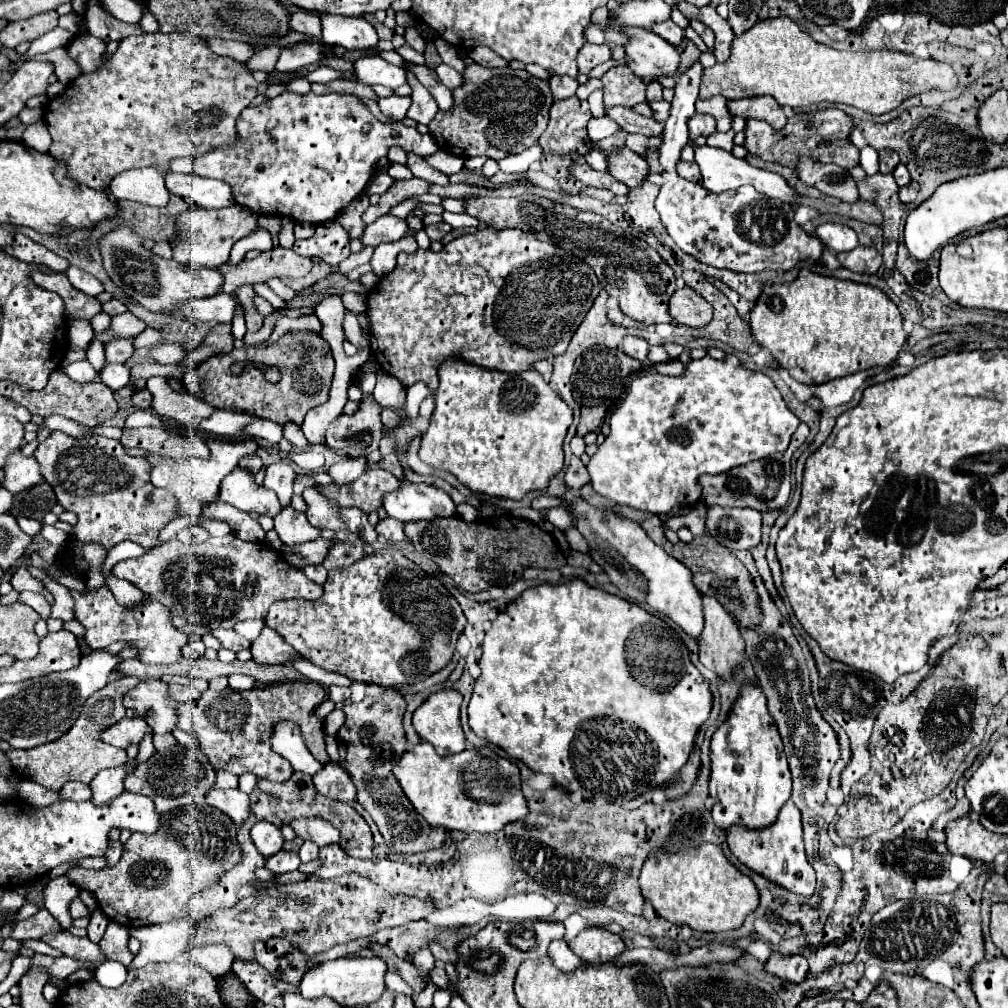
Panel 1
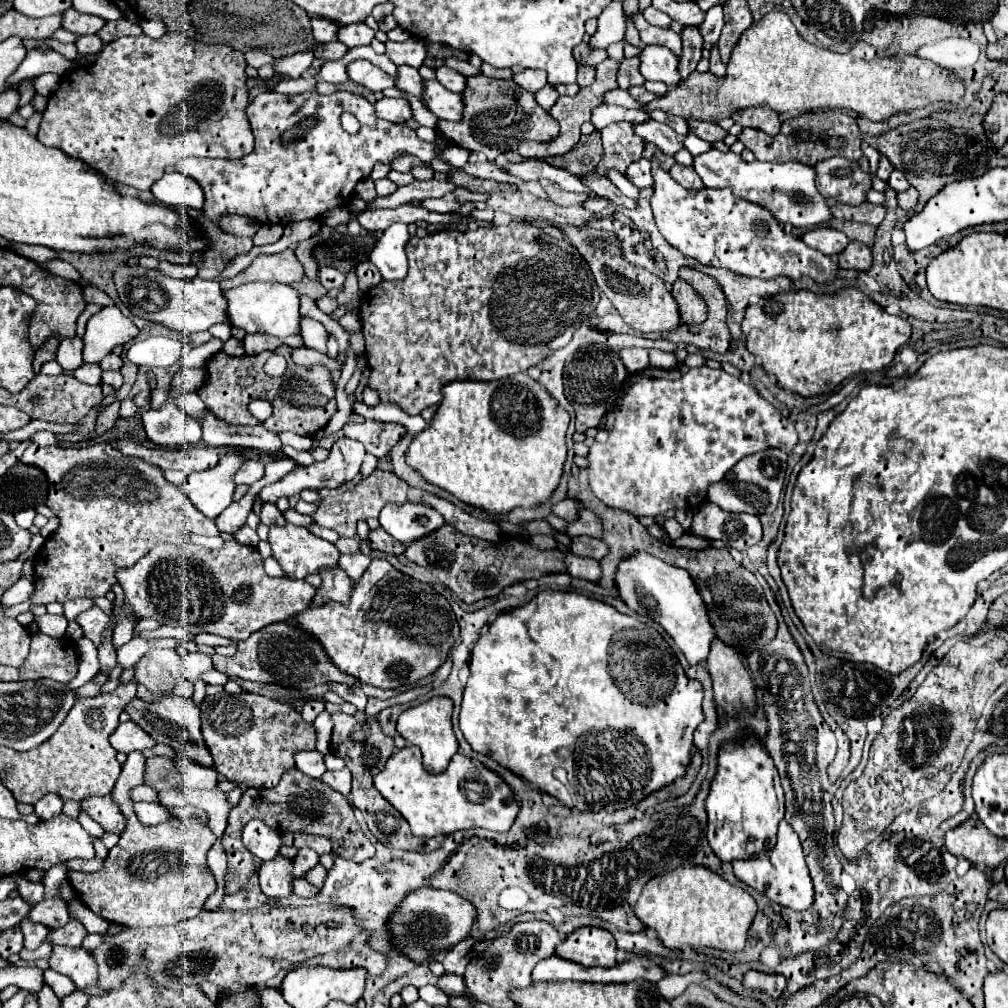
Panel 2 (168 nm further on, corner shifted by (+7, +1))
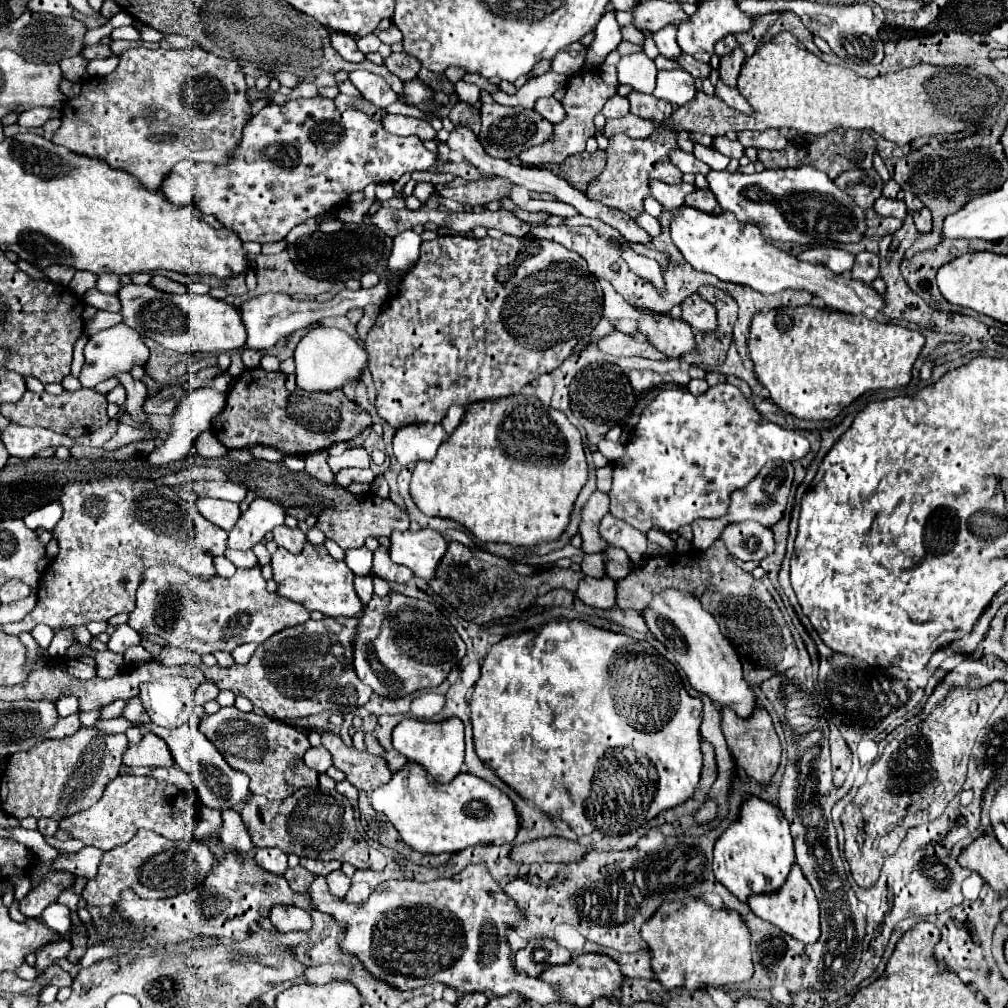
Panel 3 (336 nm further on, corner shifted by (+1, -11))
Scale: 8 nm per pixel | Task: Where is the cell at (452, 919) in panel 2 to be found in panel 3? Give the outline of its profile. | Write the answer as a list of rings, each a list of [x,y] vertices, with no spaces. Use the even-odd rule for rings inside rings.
[[[469,864],[453,878],[441,878],[433,882],[415,882],[415,880],[387,880],[379,884],[367,902],[353,904],[345,898],[337,898],[329,892],[323,876],[317,876],[309,888],[315,908],[319,912],[331,914],[331,918],[345,928],[345,936],[339,942],[339,948],[347,954],[357,956],[361,966],[377,980],[387,982],[395,990],[415,990],[427,984],[441,982],[449,988],[455,988],[459,994],[473,992],[491,992],[495,996],[505,996],[507,992],[519,992],[537,1004],[557,1002],[555,990],[551,984],[543,984],[531,976],[521,976],[515,972],[511,962],[511,948],[507,942],[507,930],[515,928],[523,920],[519,904],[507,896],[507,892],[493,880],[485,864]]]

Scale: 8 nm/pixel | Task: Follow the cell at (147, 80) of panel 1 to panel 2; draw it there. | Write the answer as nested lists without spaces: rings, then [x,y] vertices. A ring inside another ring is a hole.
[[[167,32],[157,40],[151,40],[147,36],[125,36],[125,38],[117,38],[111,44],[107,44],[101,50],[101,56],[97,58],[95,64],[85,66],[85,68],[75,68],[71,72],[67,72],[65,76],[61,76],[61,84],[57,88],[55,94],[51,94],[49,104],[43,112],[43,120],[41,120],[41,128],[37,134],[37,140],[49,148],[59,148],[63,150],[67,156],[83,160],[85,164],[89,164],[93,170],[101,172],[105,178],[113,180],[113,182],[123,182],[129,186],[135,186],[139,190],[149,190],[165,172],[165,168],[169,164],[177,164],[181,158],[189,158],[189,156],[211,156],[211,158],[227,158],[227,160],[235,160],[235,158],[243,158],[247,154],[253,152],[255,148],[255,138],[249,126],[249,120],[245,116],[245,108],[249,104],[249,92],[247,92],[247,74],[245,74],[245,58],[243,52],[233,50],[225,44],[203,44],[199,40],[187,38],[181,32]]]

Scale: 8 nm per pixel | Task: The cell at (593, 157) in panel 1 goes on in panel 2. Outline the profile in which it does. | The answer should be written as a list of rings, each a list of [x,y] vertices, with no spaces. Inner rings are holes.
[[[607,170],[605,176],[607,176],[607,178],[625,194],[625,196],[629,196],[629,198],[633,198],[633,200],[637,198],[637,192],[639,192],[639,190],[633,188],[633,184],[631,184],[623,174],[619,174],[617,170]]]

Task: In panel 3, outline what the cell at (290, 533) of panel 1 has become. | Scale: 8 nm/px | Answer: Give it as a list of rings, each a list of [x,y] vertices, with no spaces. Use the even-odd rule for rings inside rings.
[[[305,544],[303,552],[297,556],[277,548],[277,552],[271,556],[271,568],[273,580],[277,582],[277,594],[281,598],[299,602],[309,612],[319,610],[323,616],[355,616],[363,608],[363,602],[353,588],[355,574],[345,562],[333,560],[325,548],[313,548],[311,544]]]

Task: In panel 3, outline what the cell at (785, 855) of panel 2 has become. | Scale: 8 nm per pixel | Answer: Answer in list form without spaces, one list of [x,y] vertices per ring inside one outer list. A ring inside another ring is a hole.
[[[797,864],[791,870],[791,876],[787,876],[787,884],[783,884],[783,888],[775,896],[751,896],[749,908],[761,920],[771,922],[773,926],[781,928],[785,934],[793,936],[795,940],[799,940],[803,944],[813,944],[821,936],[821,928],[819,928],[819,904],[817,904],[817,898],[815,898],[815,892],[813,892],[811,884],[799,872]]]

